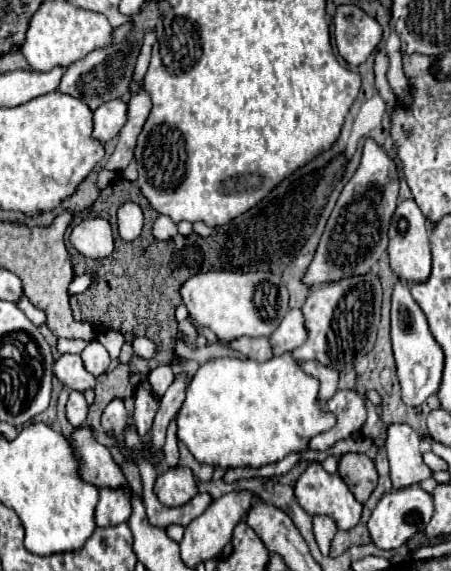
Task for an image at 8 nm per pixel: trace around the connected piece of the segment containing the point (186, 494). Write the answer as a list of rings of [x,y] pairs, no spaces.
[[[187,467],[163,471],[155,481],[155,495],[167,507],[181,507],[199,493],[197,481]]]

